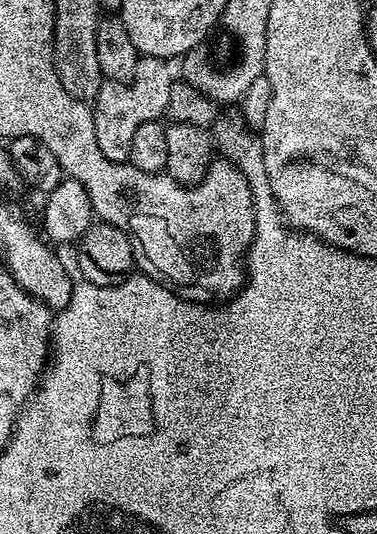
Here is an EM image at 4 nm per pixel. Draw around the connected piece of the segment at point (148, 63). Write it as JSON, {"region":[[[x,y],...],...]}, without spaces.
{"region":[[[138,57],[137,67],[132,78],[127,82],[102,81],[96,98],[91,103],[93,119],[95,120],[95,140],[99,140],[99,148],[103,156],[112,162],[128,162],[131,152],[131,139],[135,136],[135,131],[139,124],[158,121],[166,113],[169,106],[171,88],[175,81],[175,75],[169,71],[170,63],[164,58]]]}

